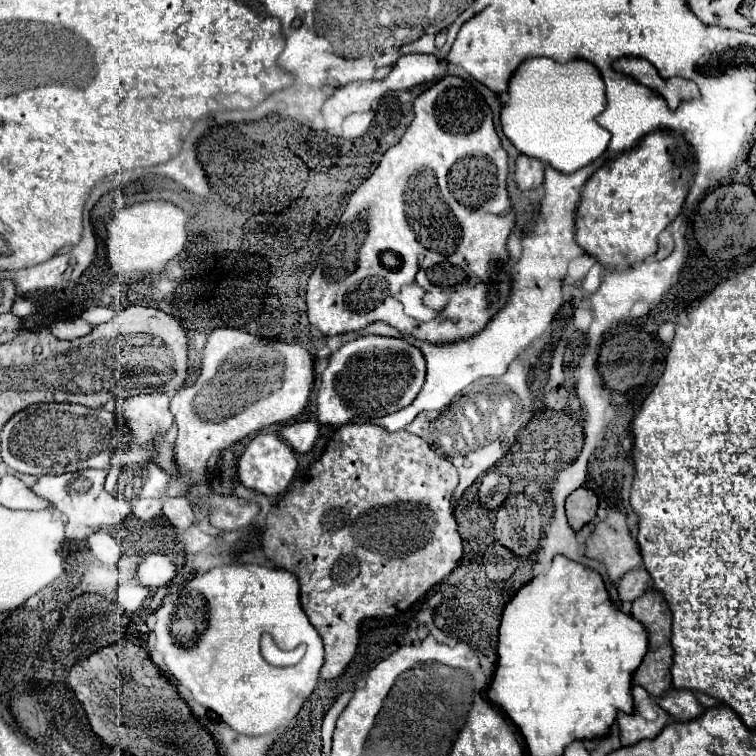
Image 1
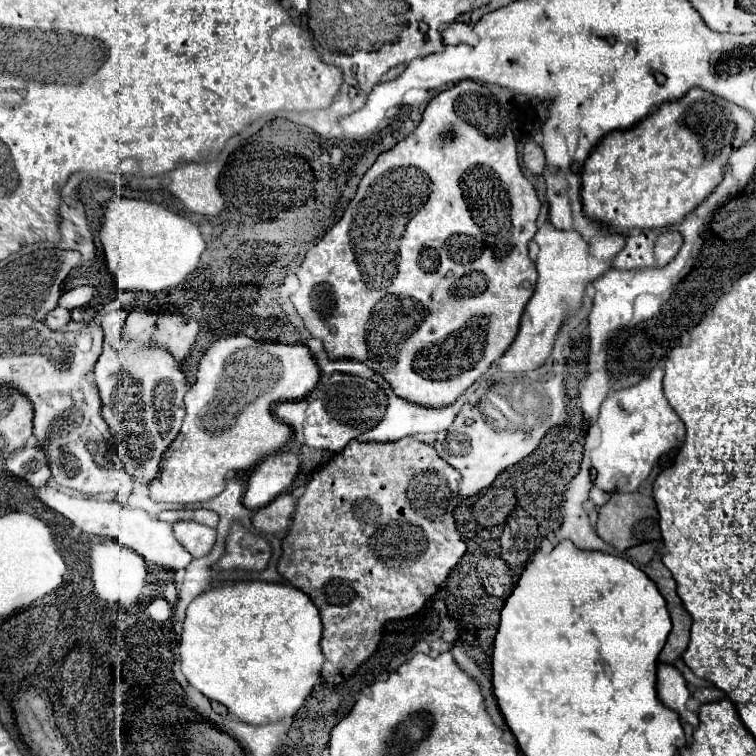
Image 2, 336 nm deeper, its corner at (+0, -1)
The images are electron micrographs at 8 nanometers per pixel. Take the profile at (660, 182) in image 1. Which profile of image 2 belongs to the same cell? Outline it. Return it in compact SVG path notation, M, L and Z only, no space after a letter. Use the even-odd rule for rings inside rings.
M694 87L684 97L662 103L652 115L634 127L612 131L598 143L582 169L584 213L590 219L602 221L614 233L676 225L720 185L730 153L742 147L752 137L752 133L754 117L748 109L738 107L706 89Z

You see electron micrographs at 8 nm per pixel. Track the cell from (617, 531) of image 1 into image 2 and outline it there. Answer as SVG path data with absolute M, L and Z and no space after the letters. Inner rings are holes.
M626 493L626 495L610 495L608 503L598 509L598 523L596 523L596 533L602 541L610 543L618 551L626 551L634 545L646 543L660 539L660 527L658 527L660 515L656 509L656 501L652 495L642 495L642 493Z

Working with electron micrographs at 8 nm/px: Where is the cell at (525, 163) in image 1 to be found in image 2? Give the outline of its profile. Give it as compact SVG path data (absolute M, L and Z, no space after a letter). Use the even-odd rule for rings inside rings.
M528 141L528 143L524 145L524 165L526 165L532 173L540 175L542 169L544 169L544 163L546 163L544 149L542 149L536 141Z

